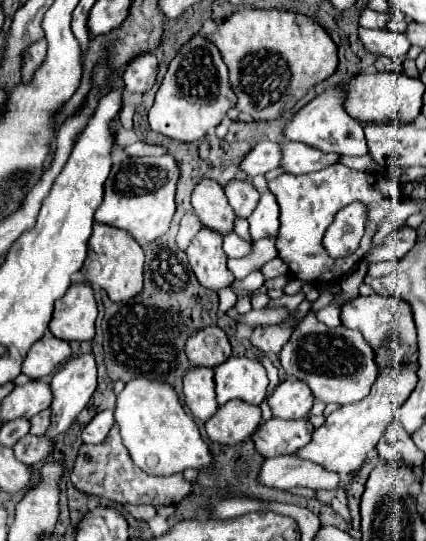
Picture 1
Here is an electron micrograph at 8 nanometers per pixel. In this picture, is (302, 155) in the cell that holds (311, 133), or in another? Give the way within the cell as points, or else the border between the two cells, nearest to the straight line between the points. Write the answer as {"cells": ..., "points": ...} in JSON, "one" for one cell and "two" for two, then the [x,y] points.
{"cells":"two","points":[[284,141],[300,142],[301,144],[306,144],[311,148],[321,149],[323,152],[335,153],[340,157]]}

